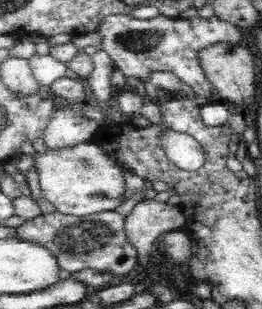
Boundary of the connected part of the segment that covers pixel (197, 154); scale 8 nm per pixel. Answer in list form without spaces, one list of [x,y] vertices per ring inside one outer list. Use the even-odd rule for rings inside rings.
[[[170,131],[160,138],[165,156],[178,169],[187,172],[198,171],[205,164],[206,154],[203,147],[192,137],[183,135],[178,137]]]

